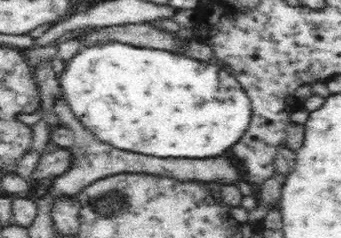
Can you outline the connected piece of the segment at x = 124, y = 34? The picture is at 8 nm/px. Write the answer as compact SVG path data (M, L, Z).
M148 23L103 27L102 29L94 29L92 32L78 37L84 41L84 47L104 43L106 40L131 43L132 46L136 47L151 47L152 49L173 52L174 47L176 47L176 42L168 34L156 32L156 29L152 29L152 25L148 25Z

